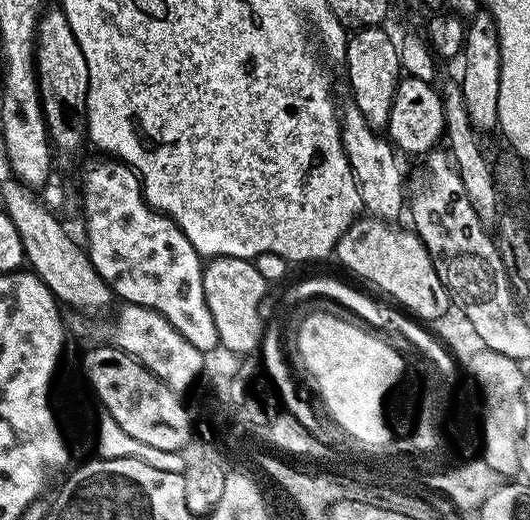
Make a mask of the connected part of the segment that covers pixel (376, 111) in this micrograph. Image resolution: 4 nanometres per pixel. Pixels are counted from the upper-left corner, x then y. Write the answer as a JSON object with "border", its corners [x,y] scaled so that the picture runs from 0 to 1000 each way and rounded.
{"border":[[[704,50],[672,60],[653,79],[647,125],[651,142],[658,148],[658,173],[666,179],[662,196],[685,215],[687,229],[704,250],[725,252],[734,240],[738,192],[745,185],[745,169],[758,140],[755,100],[732,75],[730,58],[719,50]]]}

